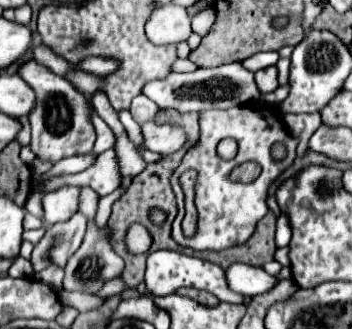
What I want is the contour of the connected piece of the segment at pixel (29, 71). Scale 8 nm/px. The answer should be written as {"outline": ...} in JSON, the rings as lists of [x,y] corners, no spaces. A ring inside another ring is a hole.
{"outline":[[[30,61],[20,67],[18,75],[36,91],[36,107],[30,113],[30,125],[32,125],[32,153],[50,163],[58,163],[62,157],[74,157],[74,155],[88,155],[94,149],[96,131],[92,125],[92,103],[90,99],[64,75],[52,73],[48,67]]]}

